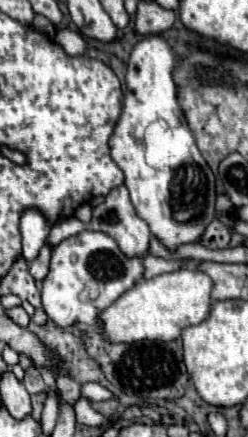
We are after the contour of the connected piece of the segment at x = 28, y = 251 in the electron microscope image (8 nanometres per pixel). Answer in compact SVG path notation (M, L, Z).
M28 208L20 218L20 234L22 234L22 254L30 262L34 256L38 256L40 248L44 246L48 234L50 234L52 222L46 220L46 216L36 210Z

